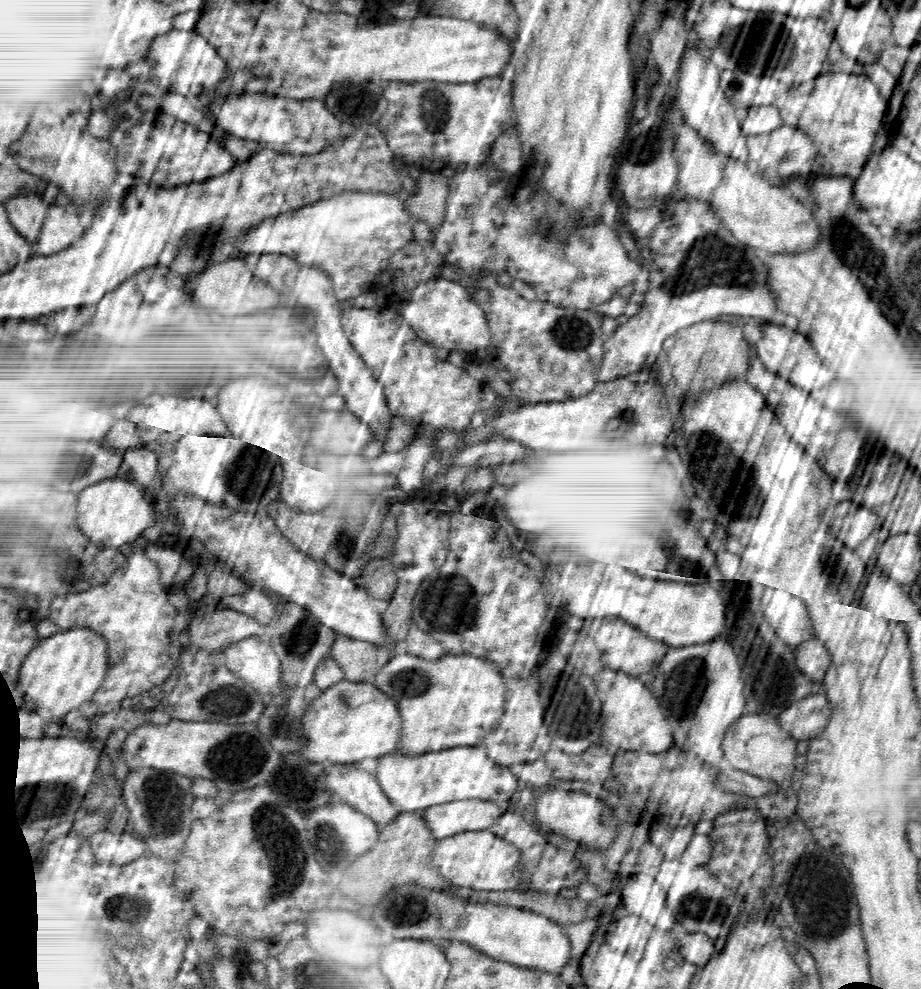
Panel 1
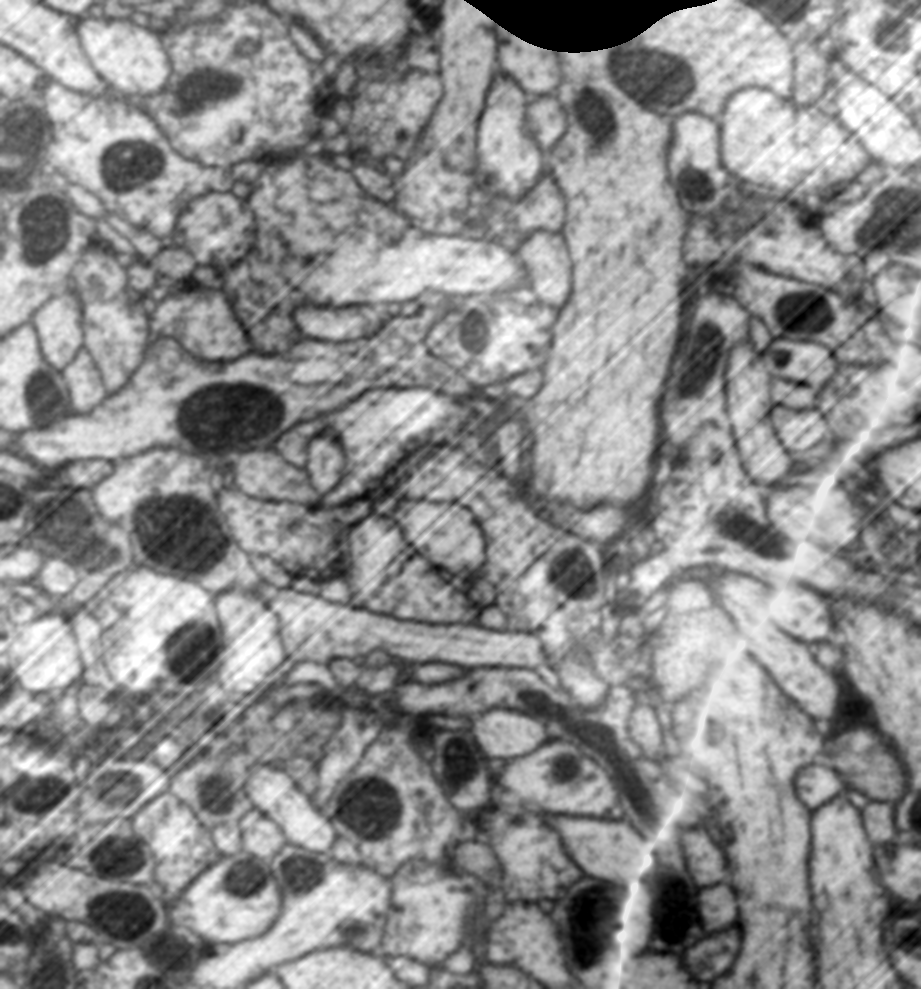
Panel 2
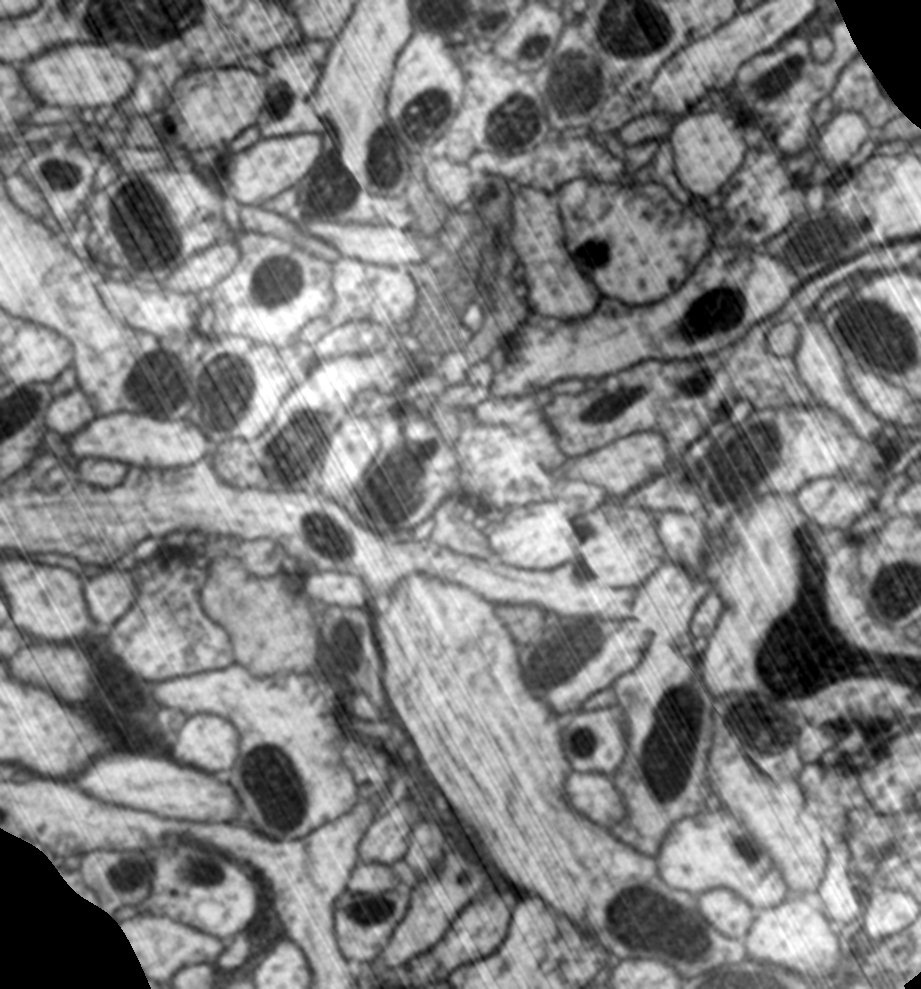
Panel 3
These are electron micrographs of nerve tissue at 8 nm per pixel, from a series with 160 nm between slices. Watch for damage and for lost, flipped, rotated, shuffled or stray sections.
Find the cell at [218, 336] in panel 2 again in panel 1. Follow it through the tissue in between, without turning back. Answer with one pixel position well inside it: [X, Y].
[172, 154]

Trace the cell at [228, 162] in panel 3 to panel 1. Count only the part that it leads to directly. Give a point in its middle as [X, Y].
[455, 774]

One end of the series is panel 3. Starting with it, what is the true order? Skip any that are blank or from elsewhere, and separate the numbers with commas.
3, 2, 1

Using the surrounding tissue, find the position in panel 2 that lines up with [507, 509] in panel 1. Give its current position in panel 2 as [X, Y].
[479, 731]

